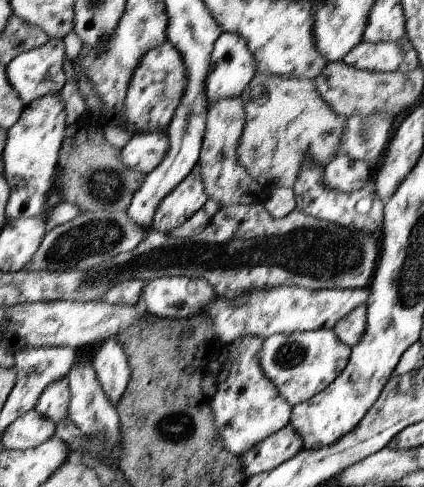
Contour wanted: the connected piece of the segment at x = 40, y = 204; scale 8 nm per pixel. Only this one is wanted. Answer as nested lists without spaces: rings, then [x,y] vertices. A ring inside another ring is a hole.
[[[60,92],[42,96],[25,105],[20,118],[7,130],[6,144],[2,153],[3,176],[10,186],[10,198],[6,204],[6,219],[32,218],[42,215],[46,196],[52,186],[60,151],[64,149],[66,108]]]

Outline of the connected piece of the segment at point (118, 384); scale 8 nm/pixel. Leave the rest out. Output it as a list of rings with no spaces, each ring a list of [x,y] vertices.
[[[113,337],[104,341],[92,353],[90,361],[103,392],[116,406],[125,394],[131,378],[131,369],[123,348],[122,337]]]

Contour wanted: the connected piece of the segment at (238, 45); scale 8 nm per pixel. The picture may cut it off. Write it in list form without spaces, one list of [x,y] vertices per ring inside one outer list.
[[[222,32],[213,45],[209,72],[204,84],[205,98],[208,106],[218,100],[241,97],[244,88],[248,86],[256,75],[256,68],[254,56],[247,48],[246,42],[238,34]]]

